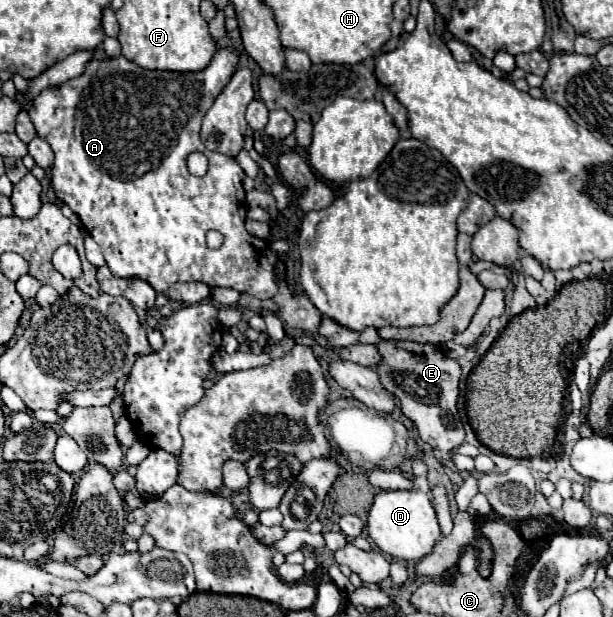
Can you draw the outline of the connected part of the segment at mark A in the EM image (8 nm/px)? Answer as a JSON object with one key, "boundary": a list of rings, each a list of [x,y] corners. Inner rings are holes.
{"boundary":[[[219,49],[213,55],[211,63],[203,71],[197,71],[197,73],[171,73],[171,71],[143,69],[137,63],[131,63],[129,59],[125,59],[123,55],[115,57],[115,59],[101,59],[101,61],[91,59],[87,63],[85,71],[79,77],[69,79],[67,83],[57,85],[57,87],[47,87],[35,97],[35,101],[33,101],[31,109],[29,109],[29,117],[31,117],[31,121],[33,121],[35,129],[37,129],[37,135],[43,137],[51,145],[51,149],[55,153],[55,163],[51,167],[51,185],[55,189],[55,195],[57,195],[59,201],[69,205],[73,213],[79,215],[79,219],[81,219],[83,227],[87,229],[87,233],[101,245],[105,261],[107,261],[107,267],[111,269],[113,275],[117,275],[117,277],[139,277],[139,279],[151,283],[155,287],[155,291],[159,291],[159,293],[165,293],[169,289],[169,285],[177,283],[177,281],[203,281],[209,287],[231,287],[231,289],[237,289],[241,293],[247,291],[247,293],[255,295],[257,299],[269,299],[277,291],[275,275],[273,275],[277,255],[269,249],[269,241],[257,239],[257,237],[253,237],[253,235],[249,235],[245,231],[246,191],[241,185],[245,173],[239,167],[239,163],[235,159],[231,159],[229,155],[207,151],[203,147],[203,141],[201,141],[201,135],[199,135],[203,115],[209,111],[209,99],[213,101],[223,91],[223,87],[227,85],[227,81],[231,79],[231,75],[233,75],[233,71],[237,67],[237,61],[239,59],[231,49]],[[193,151],[201,151],[209,159],[209,169],[205,173],[205,177],[195,177],[195,175],[191,175],[187,171],[187,155],[193,153]],[[209,229],[215,229],[215,231],[225,235],[223,247],[213,251],[213,249],[209,249],[205,245],[205,233]]]}

